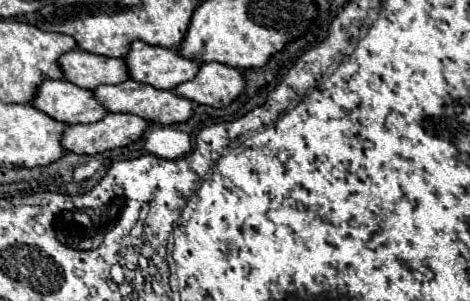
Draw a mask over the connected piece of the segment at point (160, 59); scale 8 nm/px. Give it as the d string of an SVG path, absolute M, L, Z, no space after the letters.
M141 40L131 42L125 64L131 80L149 84L157 90L173 90L197 74L197 64L179 56L177 50L149 46Z

